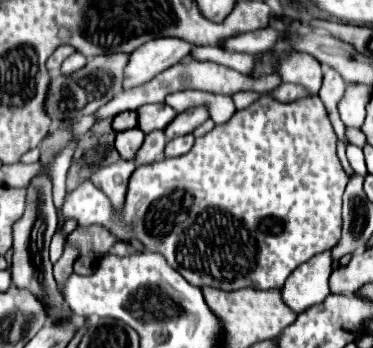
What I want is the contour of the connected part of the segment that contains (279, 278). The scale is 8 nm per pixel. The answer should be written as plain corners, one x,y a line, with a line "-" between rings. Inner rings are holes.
268,94
260,96
260,100
256,100
252,106
248,106
246,110
236,112
228,122
214,126
206,136
196,138
196,144
192,146
192,150
184,156
178,158
164,158
156,164
146,164
144,168
136,168
130,176
128,182
128,192
126,192
126,200
124,206
120,210
116,210
112,206
112,202
108,200
108,196
96,188
92,182
82,182
78,188
74,188
72,192
66,194
64,198
64,206
58,210
58,216
66,222
66,220
76,220
78,226
104,226
110,230
110,234
114,234
118,240
122,242
130,242
130,240
140,240
146,250
150,252
158,252
166,258
166,262
178,270
190,284
194,286
212,286
218,290
242,290
242,288
258,288
258,290
272,290
272,288
282,288
286,278
304,262
308,262
310,258
314,258
320,252
326,252
330,248
336,246
336,242
340,240
340,230
342,230
342,194
344,188
348,184
348,176
342,170
342,164
336,156
336,134
332,130
332,124
328,120
328,112
324,108
324,104
320,104
318,96
308,96
308,98
300,98
294,100
290,104
282,104
274,98
270,98

